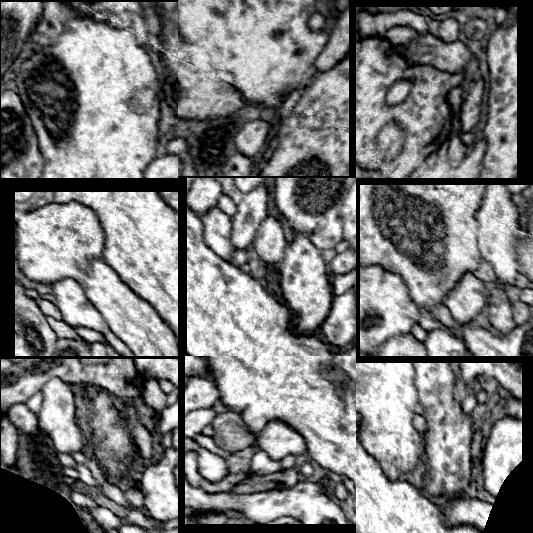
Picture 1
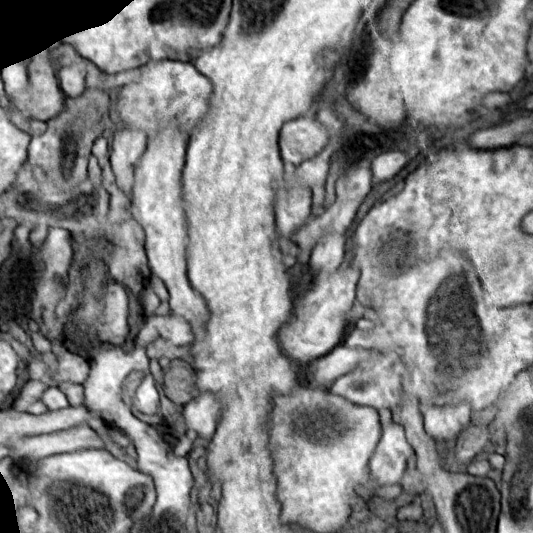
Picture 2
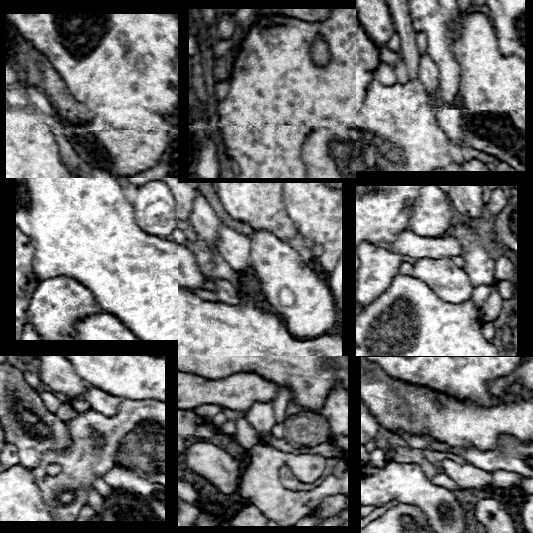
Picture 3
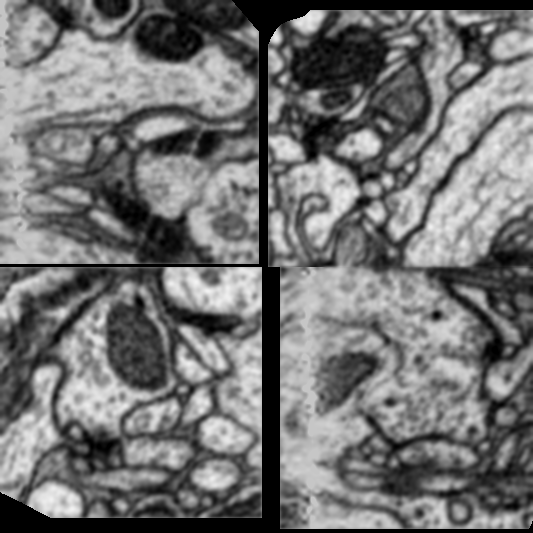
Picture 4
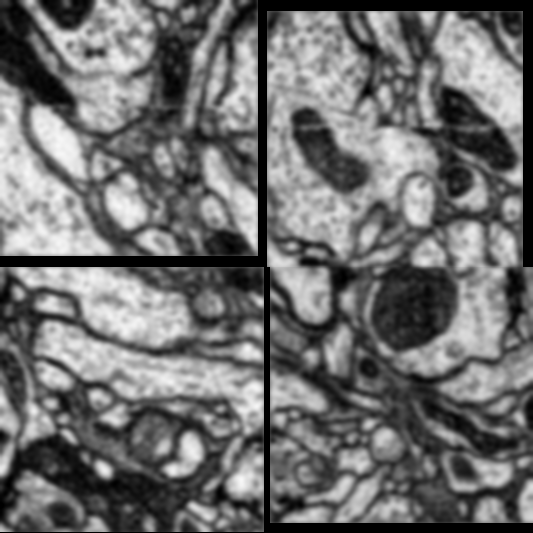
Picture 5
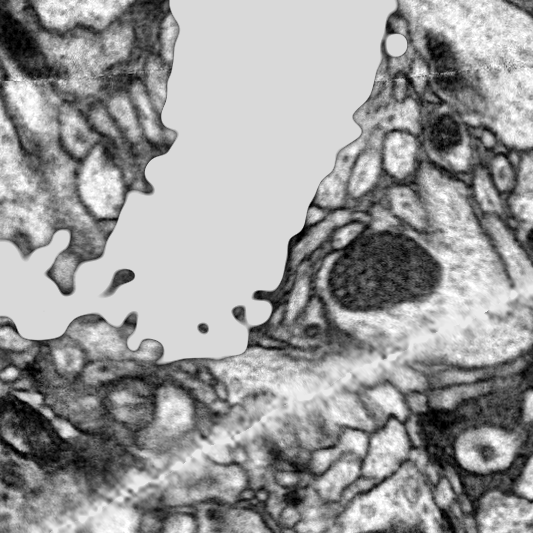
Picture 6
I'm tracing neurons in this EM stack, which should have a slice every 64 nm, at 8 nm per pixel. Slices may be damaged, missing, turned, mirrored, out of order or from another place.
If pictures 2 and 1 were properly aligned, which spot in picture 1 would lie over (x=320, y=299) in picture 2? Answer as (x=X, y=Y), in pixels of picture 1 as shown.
(x=290, y=274)

